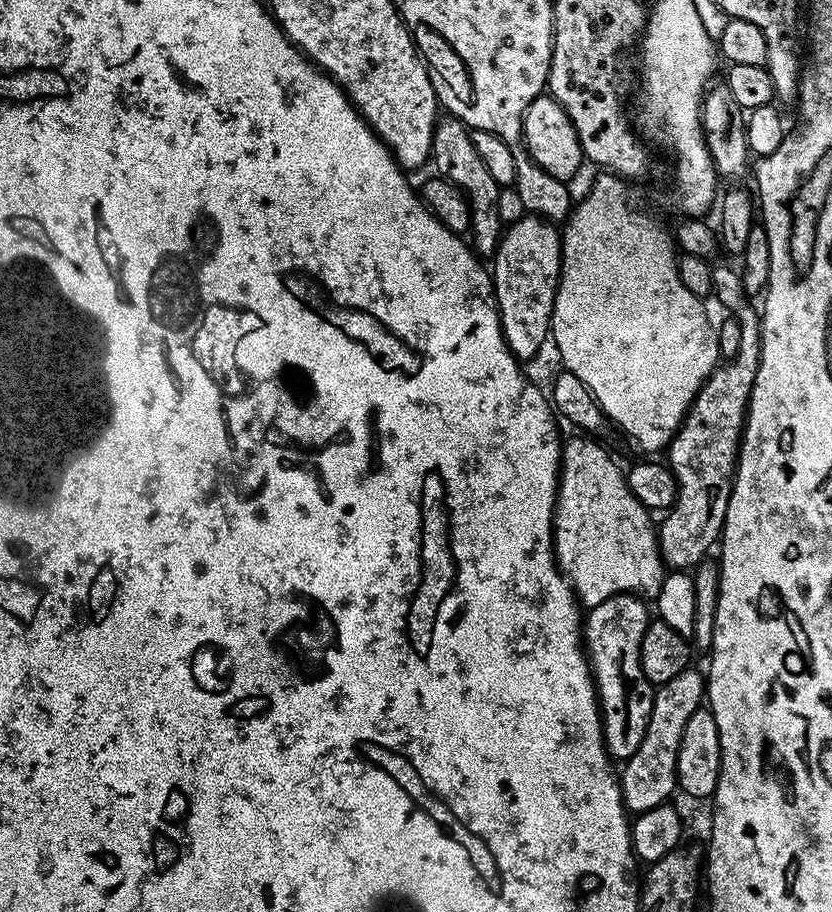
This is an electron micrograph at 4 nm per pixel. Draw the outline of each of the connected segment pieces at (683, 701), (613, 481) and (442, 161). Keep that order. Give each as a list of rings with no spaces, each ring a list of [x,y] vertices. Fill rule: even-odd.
[[[695,667],[682,670],[682,674],[670,678],[670,682],[659,685],[652,697],[652,709],[650,710],[650,722],[646,726],[646,734],[642,738],[642,746],[634,750],[631,758],[623,761],[619,769],[620,796],[624,800],[624,806],[629,813],[639,814],[653,810],[659,804],[669,803],[673,799],[672,791],[677,791],[676,771],[678,770],[678,750],[682,742],[682,730],[686,730],[686,722],[690,722],[690,714],[694,714],[706,700],[706,676],[703,671],[695,672]]]
[[[576,434],[562,448],[554,521],[556,563],[572,585],[577,601],[588,608],[623,592],[655,598],[666,565],[660,556],[653,513],[634,498],[625,469],[620,469],[615,458],[592,440]]]
[[[437,119],[434,138],[432,139],[432,155],[430,164],[435,175],[443,180],[449,180],[454,186],[458,186],[464,193],[470,209],[470,244],[481,257],[488,258],[495,253],[500,245],[502,235],[502,223],[500,224],[500,195],[502,189],[494,182],[490,170],[482,163],[482,157],[478,155],[478,149],[472,141],[472,132],[463,119],[444,120]]]

